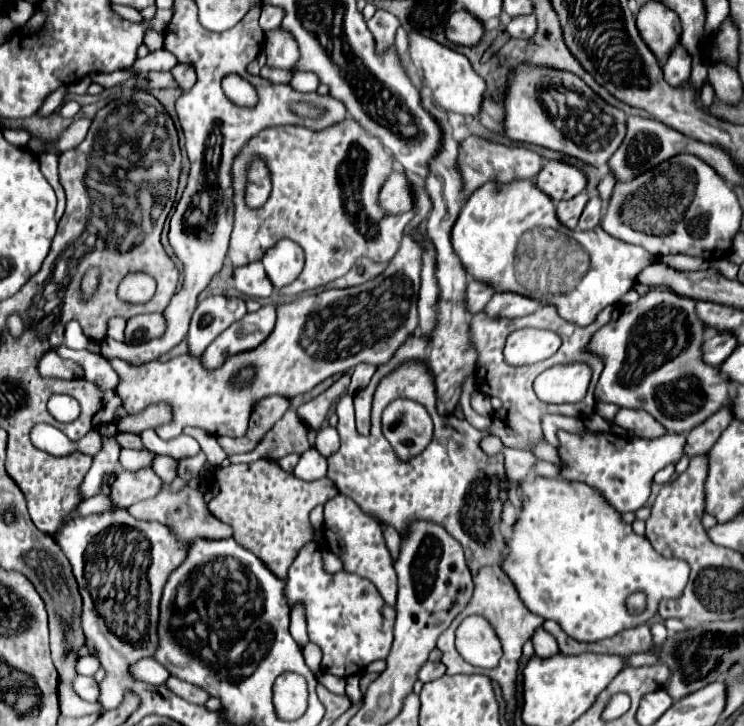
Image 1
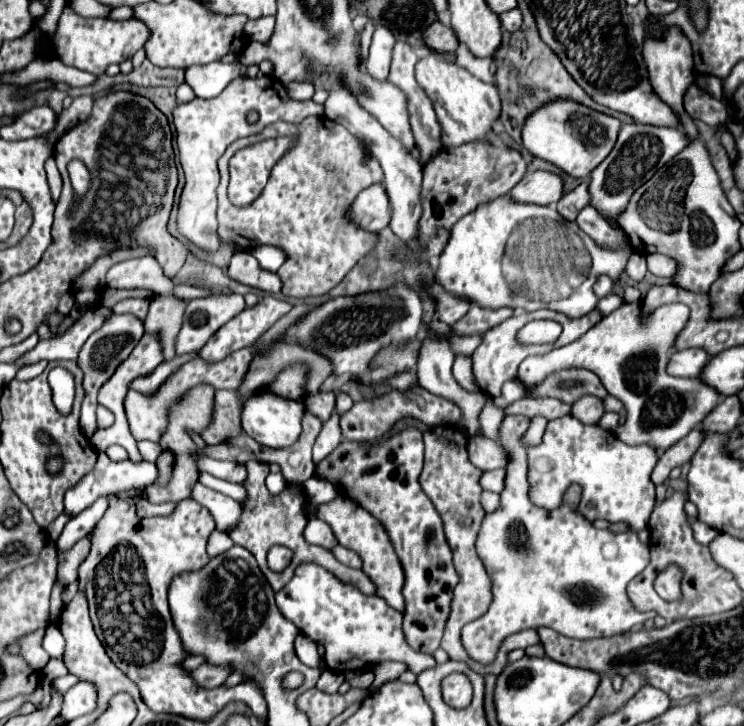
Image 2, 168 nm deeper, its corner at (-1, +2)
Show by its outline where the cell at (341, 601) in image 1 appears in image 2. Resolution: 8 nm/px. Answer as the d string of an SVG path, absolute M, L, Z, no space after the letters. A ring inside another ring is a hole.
M300 564L284 590L276 592L276 604L304 636L326 648L324 664L328 670L358 672L370 668L376 662L398 661L408 664L408 670L418 675L436 666L432 654L414 652L408 648L402 634L402 612L388 606L384 598L376 594L368 596L354 584L338 580L332 576L332 572L320 568L318 564Z

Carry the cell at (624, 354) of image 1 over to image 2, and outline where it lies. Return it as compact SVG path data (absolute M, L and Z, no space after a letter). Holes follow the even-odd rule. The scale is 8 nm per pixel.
M624 302L618 310L604 316L586 336L568 346L556 348L544 356L528 356L518 370L520 382L530 388L544 376L562 368L590 368L596 372L606 392L624 404L626 420L616 428L616 436L630 446L652 444L656 450L666 450L684 438L692 428L712 412L720 402L720 394L702 378L668 376L666 366L672 354L672 340L688 322L688 306L664 304L656 312L640 312L638 302Z

